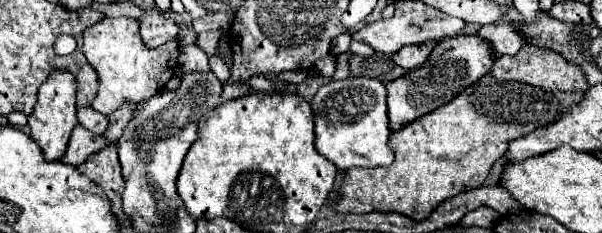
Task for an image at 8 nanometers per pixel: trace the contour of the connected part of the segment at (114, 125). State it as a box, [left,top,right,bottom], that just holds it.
[105,104,137,142]

